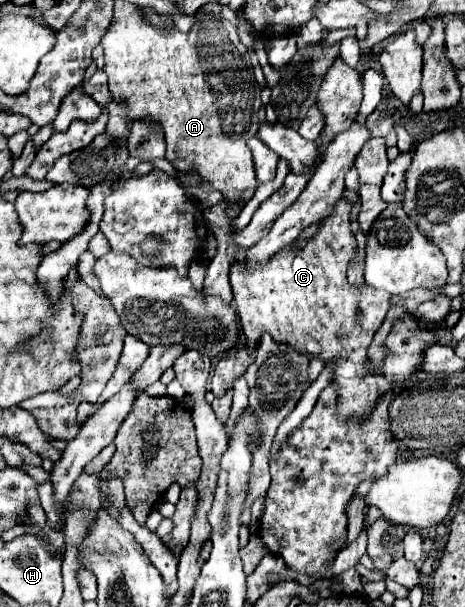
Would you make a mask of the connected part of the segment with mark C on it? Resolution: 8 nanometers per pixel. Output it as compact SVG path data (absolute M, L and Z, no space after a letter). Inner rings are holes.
M340 197L332 215L320 221L318 231L306 241L304 249L288 245L266 263L250 263L248 259L232 261L230 285L246 345L254 347L262 333L270 333L272 339L280 343L292 343L292 347L300 351L322 355L326 363L336 359L332 379L338 383L338 413L342 419L364 419L370 415L376 397L386 393L390 387L398 393L402 389L400 383L420 369L422 349L424 345L434 345L436 337L430 331L422 333L418 329L418 321L406 313L400 321L396 321L386 341L392 351L392 357L382 367L386 377L374 377L368 369L366 351L390 309L390 295L370 286L356 289L348 283L346 267L356 253L356 239L350 231L348 213L350 201Z

